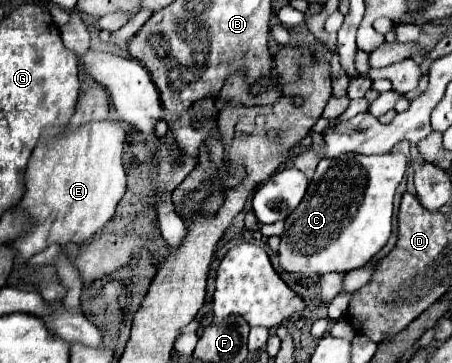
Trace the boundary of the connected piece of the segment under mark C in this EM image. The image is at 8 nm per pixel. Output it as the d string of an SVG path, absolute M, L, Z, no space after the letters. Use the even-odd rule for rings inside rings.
M346 153L338 159L322 159L310 181L310 187L294 213L286 219L286 231L280 243L280 265L290 273L326 275L326 273L348 273L366 265L390 239L392 235L392 197L406 173L406 157L402 153L386 155L356 155Z

